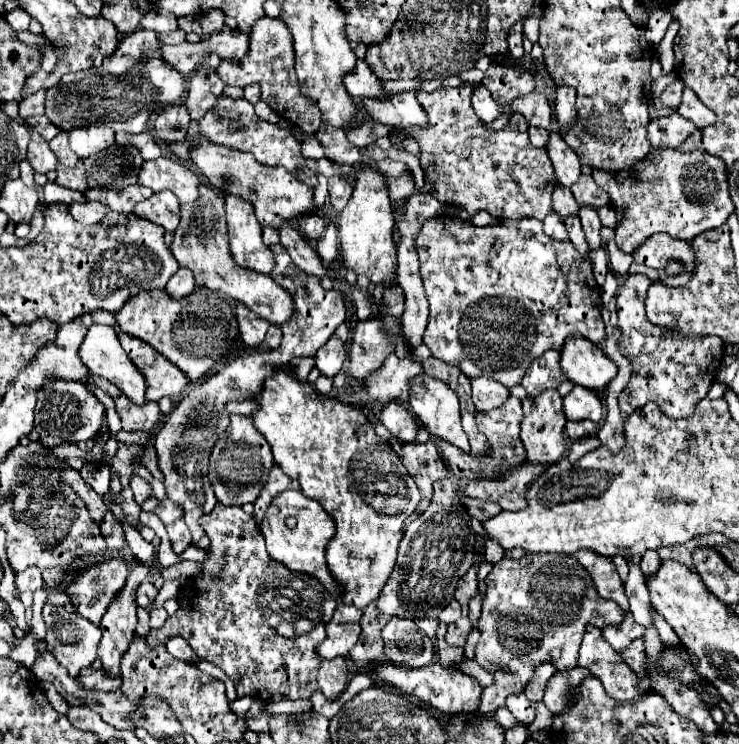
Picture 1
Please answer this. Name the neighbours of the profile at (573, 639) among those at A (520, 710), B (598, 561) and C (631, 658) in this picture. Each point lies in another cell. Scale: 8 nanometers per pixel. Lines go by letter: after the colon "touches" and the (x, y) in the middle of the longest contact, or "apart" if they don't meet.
A: touches (511, 694)
B: touches (595, 585)
C: apart

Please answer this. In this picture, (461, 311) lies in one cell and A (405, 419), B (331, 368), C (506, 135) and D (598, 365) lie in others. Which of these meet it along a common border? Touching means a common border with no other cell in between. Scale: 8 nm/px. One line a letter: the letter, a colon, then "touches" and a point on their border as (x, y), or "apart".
A: apart
B: apart
C: touches (523, 218)
D: touches (578, 335)

